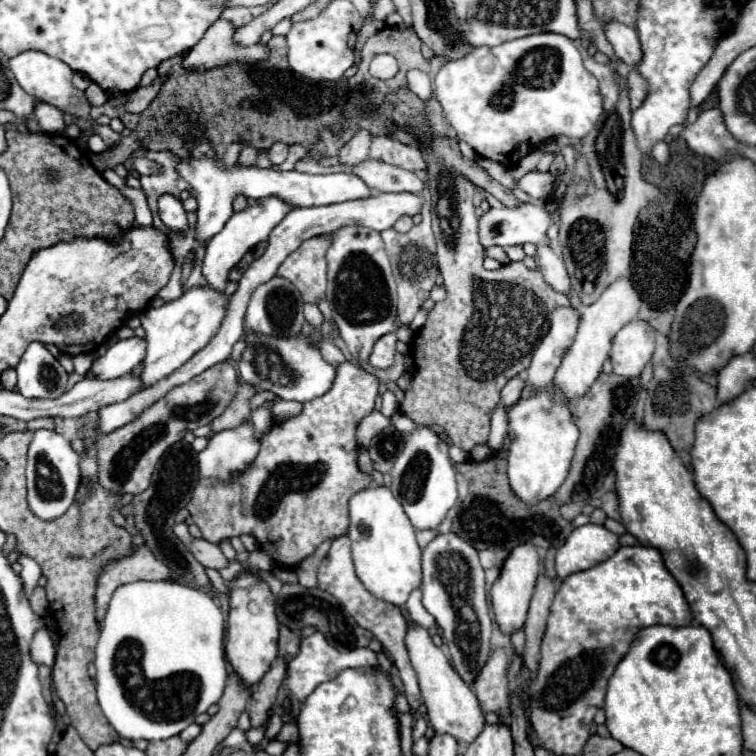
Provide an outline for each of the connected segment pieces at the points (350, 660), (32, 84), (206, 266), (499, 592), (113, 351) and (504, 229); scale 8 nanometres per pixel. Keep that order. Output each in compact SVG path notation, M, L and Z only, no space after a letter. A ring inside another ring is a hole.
M311 633L309 637L305 637L301 641L299 653L291 659L289 667L287 667L287 679L283 681L285 693L287 697L293 701L305 701L305 697L323 681L329 681L333 677L337 677L343 669L347 667L361 667L361 665L377 665L377 657L371 649L351 649L347 653L339 653L335 647L331 647L325 637L321 633Z
M25 51L25 53L19 53L15 57L9 59L9 67L17 79L17 83L35 99L43 101L43 103L49 103L57 109L63 109L63 111L69 111L73 113L75 117L83 117L87 119L89 117L89 101L85 101L85 95L83 91L77 91L73 89L71 85L71 77L73 77L73 69L55 59L55 57L49 57L47 53L41 53L41 51Z
M265 197L265 199L259 199L257 205L249 205L247 209L233 213L231 219L225 223L225 227L207 243L207 253L203 259L203 277L207 281L207 287L223 293L229 283L229 271L243 259L243 255L249 249L253 249L257 243L269 239L269 233L289 213L289 209L291 207L287 203L283 203L281 199Z
M531 543L515 547L511 551L509 559L503 563L501 575L491 587L491 605L493 605L493 611L495 611L495 621L505 635L513 635L515 631L519 631L525 625L529 601L531 601L531 595L533 595L533 589L535 589L539 567L541 567L541 561L539 561L537 549Z
M141 337L117 341L115 345L111 345L107 349L107 353L103 357L99 357L93 363L91 373L97 379L123 377L123 375L131 373L145 359L145 349L147 349L147 341Z
M521 203L513 209L489 209L479 219L479 243L483 249L493 245L515 247L525 243L539 245L549 227L549 215L531 203Z

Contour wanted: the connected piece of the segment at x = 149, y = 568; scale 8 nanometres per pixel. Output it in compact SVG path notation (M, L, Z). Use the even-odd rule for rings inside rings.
M145 543L135 545L135 551L123 559L111 561L103 565L101 575L97 579L97 621L103 621L109 599L113 591L131 581L157 581L157 579L175 579L175 571L165 563L159 563L155 555L151 555Z

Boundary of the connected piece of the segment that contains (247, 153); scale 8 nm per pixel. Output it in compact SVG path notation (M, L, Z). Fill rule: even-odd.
M244 147L239 155L238 162L245 166L251 167L255 164L258 152L253 147Z

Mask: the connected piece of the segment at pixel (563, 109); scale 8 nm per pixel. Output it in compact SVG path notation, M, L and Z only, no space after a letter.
M537 33L537 35L527 35L527 37L521 37L521 39L513 39L513 41L495 45L495 47L477 47L467 57L461 57L457 61L447 61L441 67L441 71L437 73L437 77L435 77L435 99L441 103L447 121L457 131L457 139L467 141L477 151L477 155L487 157L491 161L497 161L497 163L501 163L505 167L515 167L519 163L519 159L523 159L531 149L539 147L547 139L555 139L555 137L561 137L561 135L565 135L569 139L587 137L591 133L591 127L595 127L599 115L603 113L603 101L601 101L601 95L599 95L597 79L583 67L581 55L579 55L577 47L573 45L573 41L567 39L565 35L559 35L559 33Z

